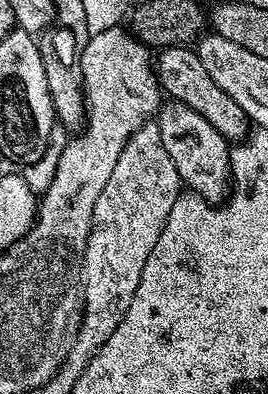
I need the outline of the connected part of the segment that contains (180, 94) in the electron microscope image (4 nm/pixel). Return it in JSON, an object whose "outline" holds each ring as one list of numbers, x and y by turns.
{"outline":[[169,45,155,54,154,68,157,83,171,100,186,103,186,107,194,107,194,111,198,111,198,115,202,115,202,119,208,120,213,127,218,127,220,134,228,138,229,142,236,143,248,136,250,122,242,107,230,99,230,95,226,95,218,83,214,83,210,71,202,67,202,59,198,59,195,48]]}

